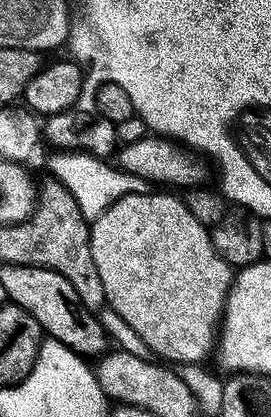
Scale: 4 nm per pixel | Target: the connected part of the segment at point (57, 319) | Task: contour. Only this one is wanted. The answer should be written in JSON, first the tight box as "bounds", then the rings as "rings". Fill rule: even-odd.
{"bounds":[18,265,110,359],"rings":[[[33,265],[19,266],[20,273],[20,297],[18,303],[22,311],[34,315],[41,330],[53,337],[57,346],[74,351],[85,359],[99,358],[108,352],[110,342],[104,325],[99,321],[97,314],[84,306],[84,300],[74,291],[74,286],[58,271],[50,271],[46,267],[34,267]]]}

